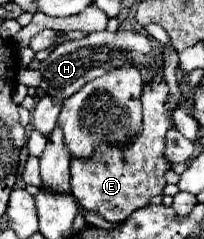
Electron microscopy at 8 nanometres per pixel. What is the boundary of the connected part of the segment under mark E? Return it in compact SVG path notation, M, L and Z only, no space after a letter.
M162 75L152 77L144 85L142 107L144 107L144 131L134 139L132 145L124 149L116 145L100 145L90 161L74 161L70 165L72 195L86 209L110 223L120 223L130 217L136 209L148 205L148 199L160 195L166 181L164 173L170 163L164 159L164 137L172 127L172 111L164 111L164 101L168 99L168 87Z

